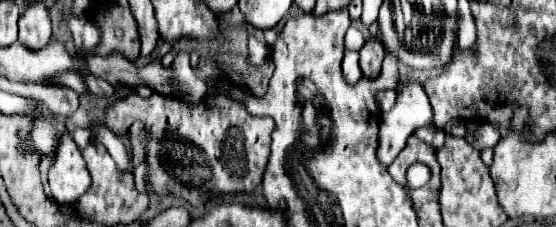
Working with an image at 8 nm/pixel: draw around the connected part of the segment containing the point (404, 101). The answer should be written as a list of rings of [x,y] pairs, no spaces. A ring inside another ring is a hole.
[[[402,79],[394,109],[380,117],[378,157],[386,167],[396,159],[396,155],[404,149],[406,139],[420,125],[432,125],[430,101],[420,83]]]

